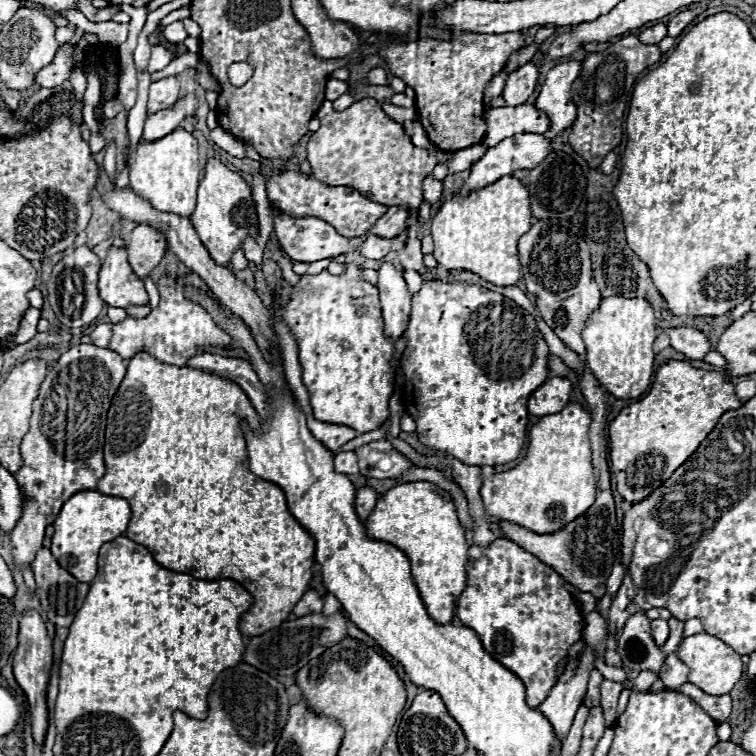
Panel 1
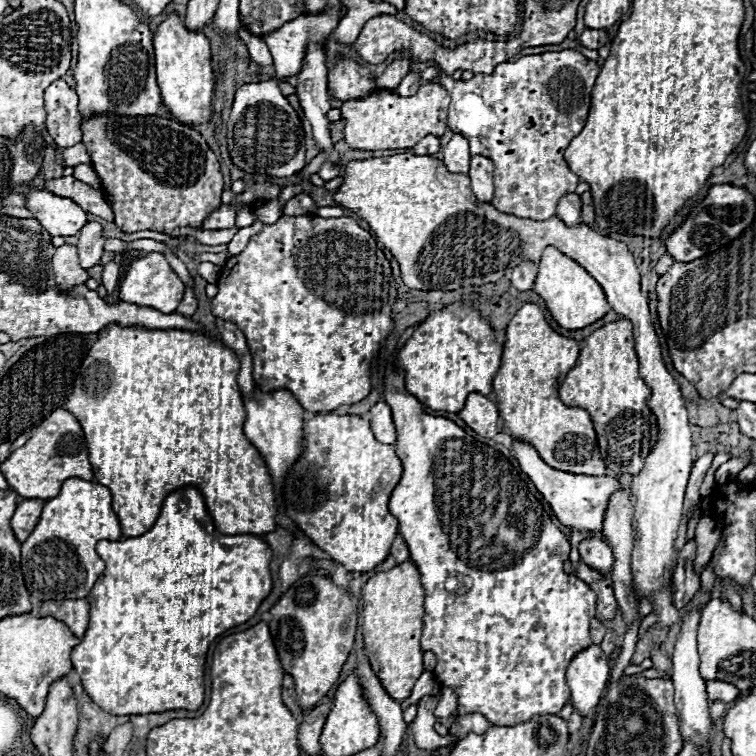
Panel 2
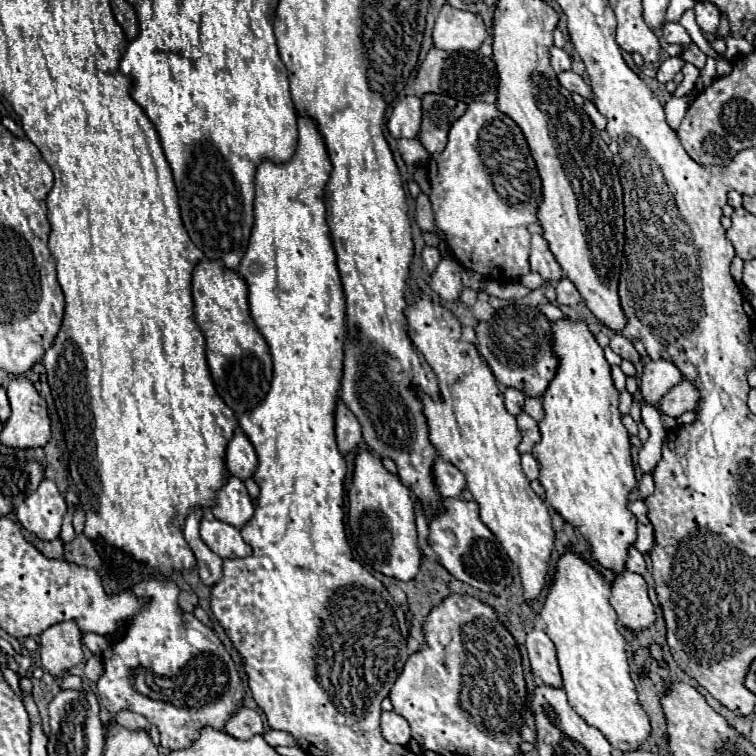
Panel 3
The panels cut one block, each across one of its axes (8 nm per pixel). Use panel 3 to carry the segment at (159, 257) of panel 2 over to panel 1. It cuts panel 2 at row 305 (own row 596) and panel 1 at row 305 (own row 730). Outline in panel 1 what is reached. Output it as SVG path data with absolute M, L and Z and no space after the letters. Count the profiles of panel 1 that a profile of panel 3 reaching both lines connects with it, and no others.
M164 276L158 282L160 304L146 318L126 318L120 324L112 324L112 340L110 350L118 352L124 358L132 358L136 352L144 350L152 354L156 360L172 366L184 366L188 358L202 354L202 346L218 346L226 348L230 344L230 336L222 332L222 328L210 318L210 314L196 302L190 302L182 296L182 286L194 284L206 292L208 286L200 280L200 276Z

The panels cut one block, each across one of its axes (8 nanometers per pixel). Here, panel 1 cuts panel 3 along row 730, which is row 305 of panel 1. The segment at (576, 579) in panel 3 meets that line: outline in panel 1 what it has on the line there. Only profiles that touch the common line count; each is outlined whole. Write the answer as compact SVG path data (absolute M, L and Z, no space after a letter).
M610 296L600 302L598 312L588 320L582 338L586 344L586 364L610 394L620 400L642 396L654 374L654 350L652 344L658 336L656 318L650 304L644 298Z

